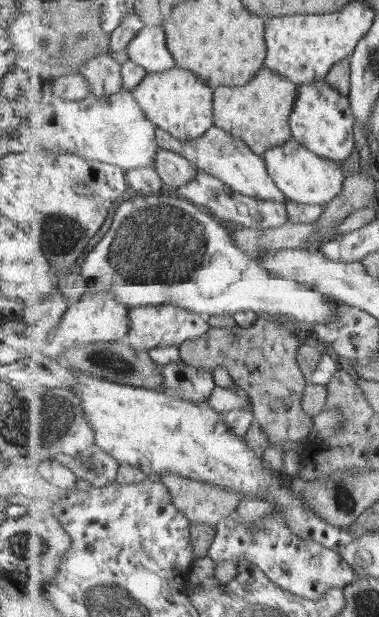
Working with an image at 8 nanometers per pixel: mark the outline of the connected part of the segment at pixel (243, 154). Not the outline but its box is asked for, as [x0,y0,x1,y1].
[156,125,287,202]

